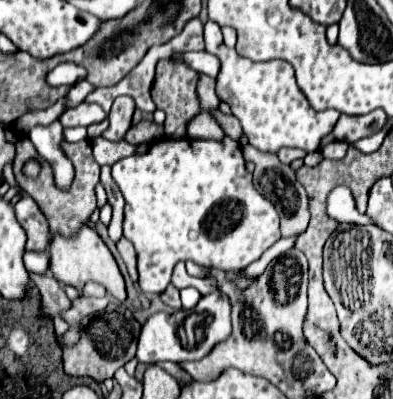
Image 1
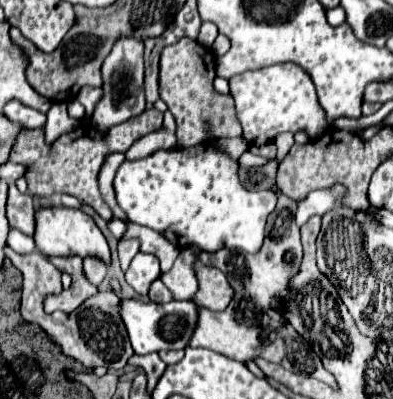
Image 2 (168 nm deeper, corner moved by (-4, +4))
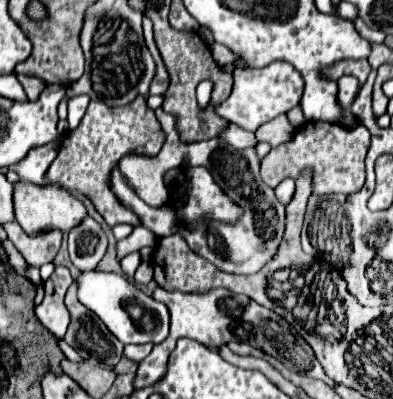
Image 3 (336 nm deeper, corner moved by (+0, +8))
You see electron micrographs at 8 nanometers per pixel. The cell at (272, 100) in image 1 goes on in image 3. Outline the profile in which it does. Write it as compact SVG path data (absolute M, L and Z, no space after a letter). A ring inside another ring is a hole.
M272 62L264 68L248 68L234 72L234 88L232 94L222 102L214 106L214 112L244 130L256 132L258 126L272 120L278 114L286 114L290 108L300 104L302 96L302 76L290 68L288 62Z

